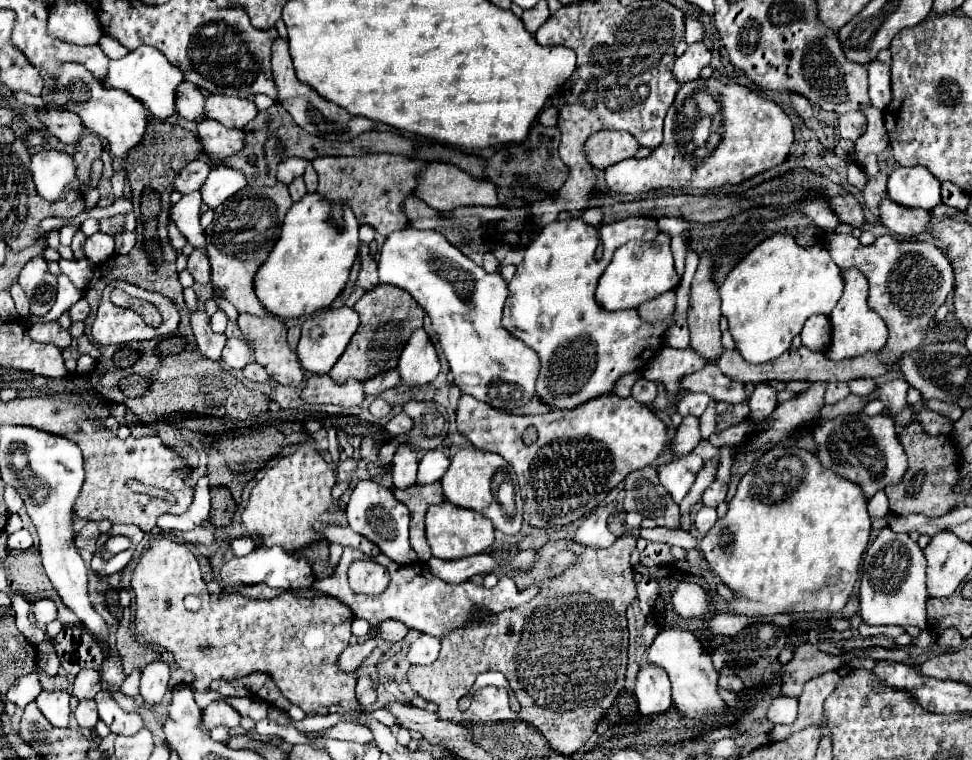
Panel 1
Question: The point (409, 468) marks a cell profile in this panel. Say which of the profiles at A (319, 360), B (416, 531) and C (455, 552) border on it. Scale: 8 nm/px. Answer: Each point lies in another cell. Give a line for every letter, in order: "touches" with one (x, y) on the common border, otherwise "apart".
A: apart
B: touches (405, 488)
C: apart

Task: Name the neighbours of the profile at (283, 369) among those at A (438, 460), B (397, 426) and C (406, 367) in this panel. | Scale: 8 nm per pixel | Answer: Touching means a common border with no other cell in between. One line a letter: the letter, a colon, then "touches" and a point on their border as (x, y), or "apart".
A: apart
B: apart
C: apart

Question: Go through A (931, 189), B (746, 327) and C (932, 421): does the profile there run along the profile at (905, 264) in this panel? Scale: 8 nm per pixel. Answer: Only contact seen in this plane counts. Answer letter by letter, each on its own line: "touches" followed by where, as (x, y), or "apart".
A: apart
B: touches (832, 258)
C: apart

